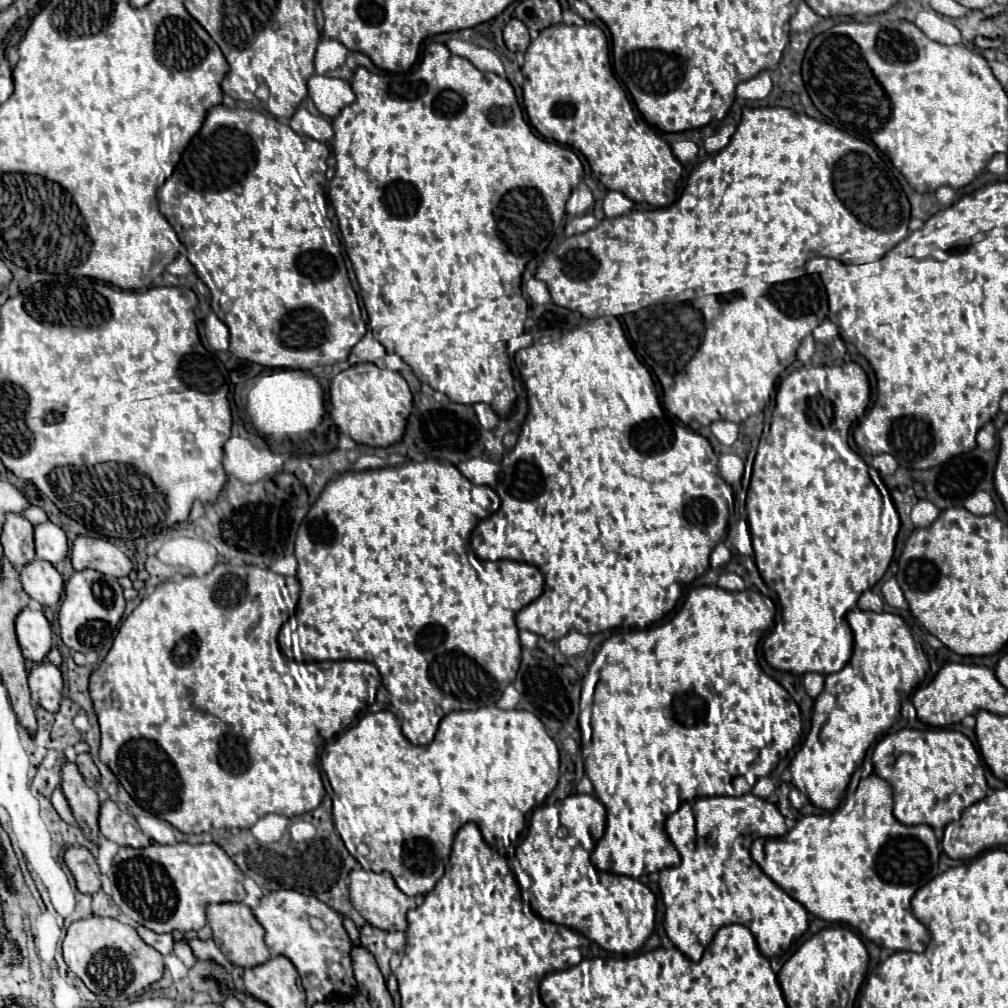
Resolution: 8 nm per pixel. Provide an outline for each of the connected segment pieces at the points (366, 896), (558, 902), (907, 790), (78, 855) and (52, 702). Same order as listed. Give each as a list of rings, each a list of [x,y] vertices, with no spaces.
[[[354,869],[350,873],[350,901],[354,905],[354,909],[374,927],[384,929],[384,931],[404,931],[408,927],[406,923],[406,913],[414,907],[412,899],[408,895],[404,895],[394,879],[390,877],[390,873],[382,871],[382,873],[374,873],[374,871],[364,871],[364,869]]]
[[[574,793],[568,795],[564,801],[556,801],[554,805],[542,805],[534,809],[528,835],[516,847],[512,871],[516,875],[523,901],[542,919],[566,925],[582,933],[584,937],[596,941],[602,949],[610,953],[634,953],[654,932],[656,911],[659,909],[657,898],[640,881],[626,875],[614,875],[608,871],[598,870],[590,863],[590,855],[597,841],[602,839],[604,829],[606,807],[602,807],[600,799],[594,795]]]
[[[905,728],[898,733],[886,734],[874,747],[874,773],[886,779],[894,791],[894,817],[904,825],[926,823],[932,829],[942,829],[950,821],[958,821],[962,811],[972,803],[986,797],[989,787],[984,770],[980,769],[981,759],[972,741],[954,729],[931,728],[926,731]]]
[[[68,847],[64,853],[64,863],[74,875],[80,893],[92,895],[100,889],[100,867],[86,847]]]
[[[48,659],[36,663],[28,673],[28,685],[32,701],[36,701],[48,711],[58,711],[64,683],[62,683],[62,671],[54,663],[50,663]]]

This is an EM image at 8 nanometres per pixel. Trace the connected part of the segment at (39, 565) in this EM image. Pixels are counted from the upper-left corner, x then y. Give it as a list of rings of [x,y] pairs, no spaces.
[[[34,559],[20,569],[20,579],[24,591],[40,605],[52,607],[60,601],[64,579],[52,563],[46,563],[44,559]]]

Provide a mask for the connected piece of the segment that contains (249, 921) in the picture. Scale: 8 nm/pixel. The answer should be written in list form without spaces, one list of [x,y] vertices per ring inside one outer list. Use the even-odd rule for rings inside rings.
[[[212,903],[206,909],[208,925],[212,927],[212,939],[230,963],[240,967],[254,967],[270,959],[270,949],[264,943],[264,929],[256,921],[252,909],[244,903]]]

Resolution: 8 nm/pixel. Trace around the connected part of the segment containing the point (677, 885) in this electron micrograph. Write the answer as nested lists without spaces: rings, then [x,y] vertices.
[[[746,793],[742,797],[698,797],[694,801],[682,803],[680,809],[666,819],[666,833],[678,849],[682,863],[678,867],[666,867],[660,871],[660,891],[666,905],[664,927],[670,941],[690,961],[700,961],[716,931],[730,923],[740,923],[748,927],[756,937],[758,949],[766,957],[780,955],[780,951],[788,949],[798,937],[804,935],[804,931],[808,929],[806,907],[786,895],[770,877],[762,873],[762,869],[750,857],[750,845],[757,837],[782,836],[786,831],[788,827],[778,807],[752,793]]]

